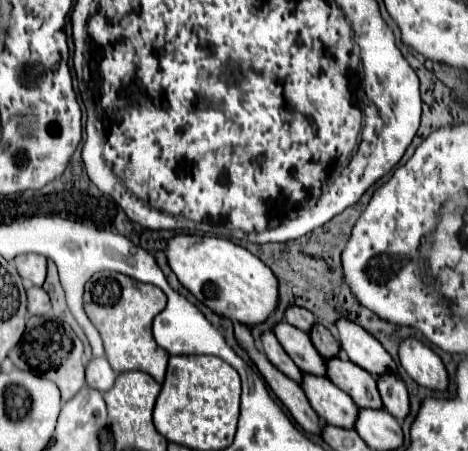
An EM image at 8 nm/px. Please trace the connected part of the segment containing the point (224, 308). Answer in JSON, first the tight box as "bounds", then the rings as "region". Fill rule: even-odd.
{"bounds":[166,235,278,327],"region":[[[176,235],[170,239],[166,255],[178,281],[216,315],[252,327],[264,323],[278,307],[278,279],[272,269],[228,239]]]}

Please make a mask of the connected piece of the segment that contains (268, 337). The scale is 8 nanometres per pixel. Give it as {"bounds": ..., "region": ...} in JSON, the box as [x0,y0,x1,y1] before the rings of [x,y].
{"bounds":[262,333,302,383],"region":[[[264,333],[262,335],[262,345],[264,345],[264,353],[268,357],[268,361],[282,371],[286,377],[290,377],[296,383],[302,383],[302,371],[294,365],[294,361],[288,357],[288,353],[282,349],[282,345],[278,343],[278,339],[274,337],[274,333]]]}

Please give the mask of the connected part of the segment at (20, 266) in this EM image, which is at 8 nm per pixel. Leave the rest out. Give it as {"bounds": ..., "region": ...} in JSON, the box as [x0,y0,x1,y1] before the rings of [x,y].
{"bounds":[16,255,46,287],"region":[[[18,255],[16,257],[16,269],[22,279],[30,279],[36,287],[42,287],[46,279],[46,257],[42,255]]]}

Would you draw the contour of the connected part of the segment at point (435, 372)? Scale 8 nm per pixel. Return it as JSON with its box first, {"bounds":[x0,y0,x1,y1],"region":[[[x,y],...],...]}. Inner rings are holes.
{"bounds":[400,339,450,393],"region":[[[404,339],[400,345],[400,363],[418,385],[440,393],[448,389],[450,379],[442,359],[422,341]]]}

